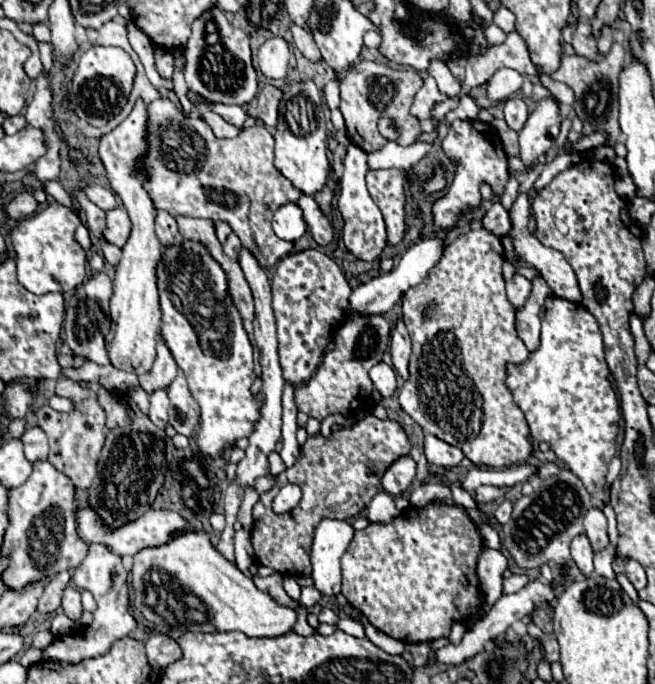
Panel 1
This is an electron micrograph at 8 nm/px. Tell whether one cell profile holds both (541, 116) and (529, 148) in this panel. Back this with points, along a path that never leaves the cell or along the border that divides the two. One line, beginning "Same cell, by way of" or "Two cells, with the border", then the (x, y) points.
Same cell, by way of (528, 147)

